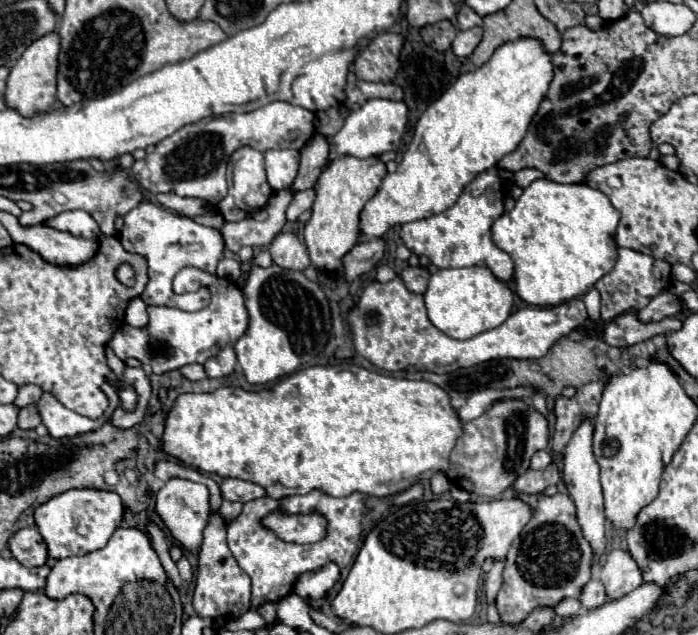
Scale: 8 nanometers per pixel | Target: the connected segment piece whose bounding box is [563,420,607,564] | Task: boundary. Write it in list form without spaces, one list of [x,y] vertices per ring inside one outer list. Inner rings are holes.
[[[585,420],[577,432],[573,434],[573,438],[569,440],[565,454],[563,454],[563,482],[569,488],[569,494],[577,506],[577,520],[579,526],[583,530],[585,540],[591,544],[593,548],[593,564],[597,564],[601,560],[601,556],[605,554],[605,514],[603,514],[603,494],[601,494],[601,484],[599,484],[599,464],[595,462],[593,456],[593,448],[591,442],[593,440],[593,424],[589,420]]]

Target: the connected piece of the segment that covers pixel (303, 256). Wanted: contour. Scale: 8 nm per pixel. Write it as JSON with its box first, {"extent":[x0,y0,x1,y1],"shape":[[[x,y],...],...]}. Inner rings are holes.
{"extent":[269,232,309,270],"shape":[[[281,232],[279,236],[275,236],[275,240],[269,246],[269,252],[273,256],[273,262],[281,268],[305,270],[309,266],[307,250],[293,232]]]}

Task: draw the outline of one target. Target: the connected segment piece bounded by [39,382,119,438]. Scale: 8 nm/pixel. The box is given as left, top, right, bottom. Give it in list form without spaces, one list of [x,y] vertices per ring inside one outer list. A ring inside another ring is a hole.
[[[105,382],[103,384],[103,392],[109,398],[109,408],[105,410],[103,418],[99,418],[99,420],[91,420],[87,416],[81,416],[81,414],[65,408],[53,394],[43,392],[43,396],[39,400],[39,414],[41,414],[43,424],[47,426],[49,434],[53,438],[63,438],[63,436],[77,436],[77,434],[101,428],[101,424],[109,420],[111,412],[119,404],[119,394],[117,394],[117,390],[111,384]]]

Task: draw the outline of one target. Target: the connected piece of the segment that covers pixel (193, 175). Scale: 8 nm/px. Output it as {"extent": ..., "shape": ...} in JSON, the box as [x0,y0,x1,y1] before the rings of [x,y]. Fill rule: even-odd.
{"extent":[131,102,315,206],"shape":[[[271,102],[247,114],[225,114],[205,118],[195,124],[187,124],[173,136],[161,140],[153,154],[137,160],[131,166],[131,176],[149,192],[173,192],[183,198],[201,198],[211,206],[217,206],[227,196],[225,164],[229,156],[241,148],[251,146],[259,152],[271,148],[295,148],[301,150],[315,132],[315,114],[293,106],[289,102]]]}

